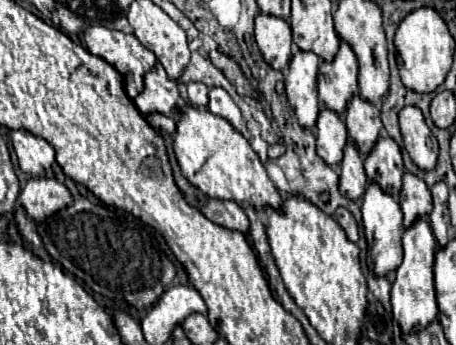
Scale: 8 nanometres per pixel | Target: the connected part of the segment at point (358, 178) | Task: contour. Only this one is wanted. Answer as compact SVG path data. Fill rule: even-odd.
M352 142L344 148L344 160L342 160L342 176L340 176L340 192L358 202L364 196L364 190L368 186L368 176L364 172L364 162L354 148Z

